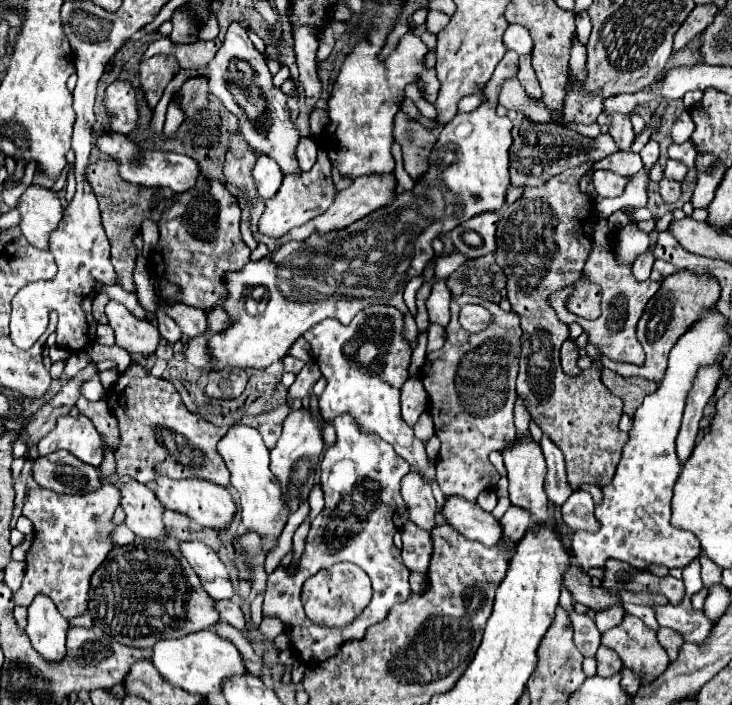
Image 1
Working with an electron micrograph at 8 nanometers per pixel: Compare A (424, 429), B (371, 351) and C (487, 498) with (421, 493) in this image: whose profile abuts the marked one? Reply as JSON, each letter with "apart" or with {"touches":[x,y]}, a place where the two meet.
{"A":"apart","B":{"touches":[420,477]},"C":"apart"}

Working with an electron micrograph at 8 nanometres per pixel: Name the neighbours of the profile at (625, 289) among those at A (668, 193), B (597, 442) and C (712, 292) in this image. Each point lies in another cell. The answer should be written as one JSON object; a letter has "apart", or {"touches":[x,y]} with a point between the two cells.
{"A":"apart","B":{"touches":[570,293]},"C":{"touches":[636,337]}}

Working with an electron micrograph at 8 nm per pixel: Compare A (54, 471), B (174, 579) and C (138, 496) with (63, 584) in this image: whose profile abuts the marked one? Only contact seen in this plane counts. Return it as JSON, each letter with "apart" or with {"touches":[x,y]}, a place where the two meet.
{"A":{"touches":[66,493]},"B":{"touches":[93,574]},"C":{"touches":[118,486]}}

